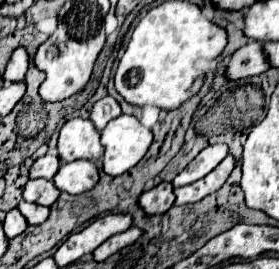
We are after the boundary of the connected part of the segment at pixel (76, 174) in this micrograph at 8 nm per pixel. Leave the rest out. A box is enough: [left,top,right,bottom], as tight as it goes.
[52,160,100,194]

